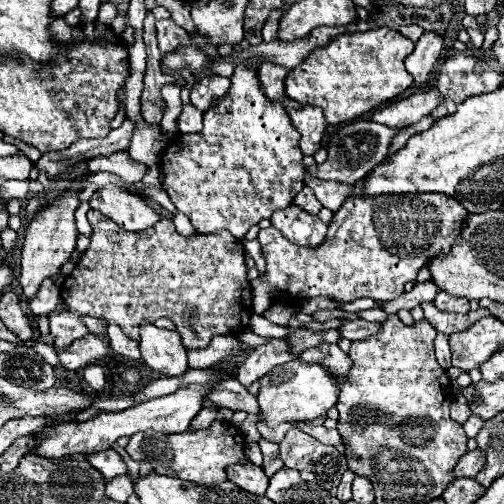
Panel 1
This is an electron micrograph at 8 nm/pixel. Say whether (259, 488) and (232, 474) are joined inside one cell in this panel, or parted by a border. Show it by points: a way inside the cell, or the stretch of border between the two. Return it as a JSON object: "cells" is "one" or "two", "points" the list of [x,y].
{"cells":"one","points":[[246,481]]}

